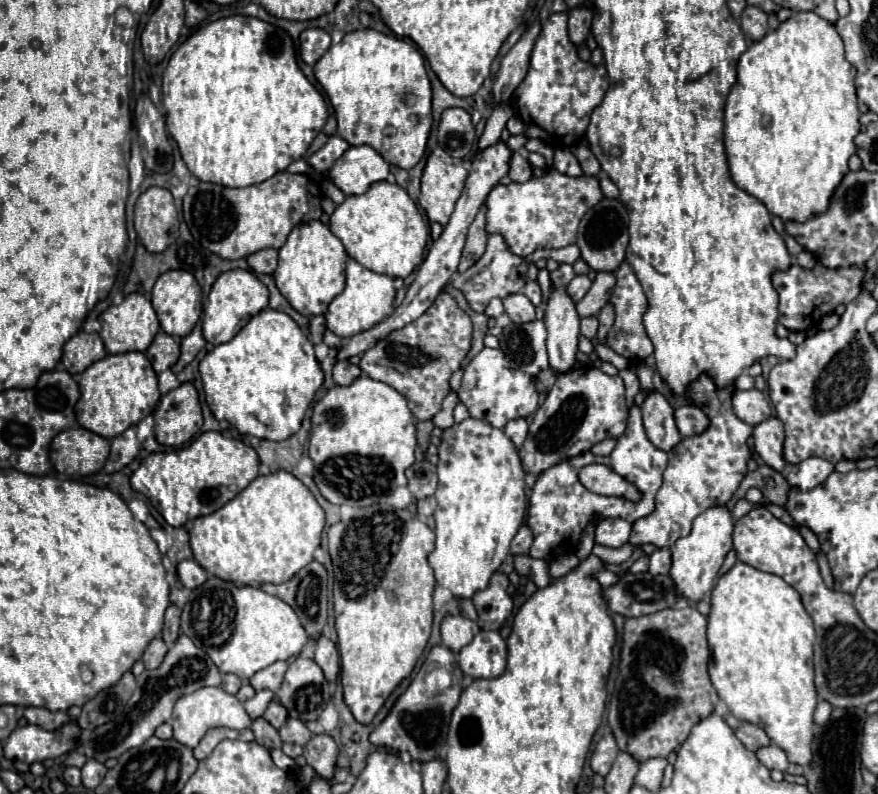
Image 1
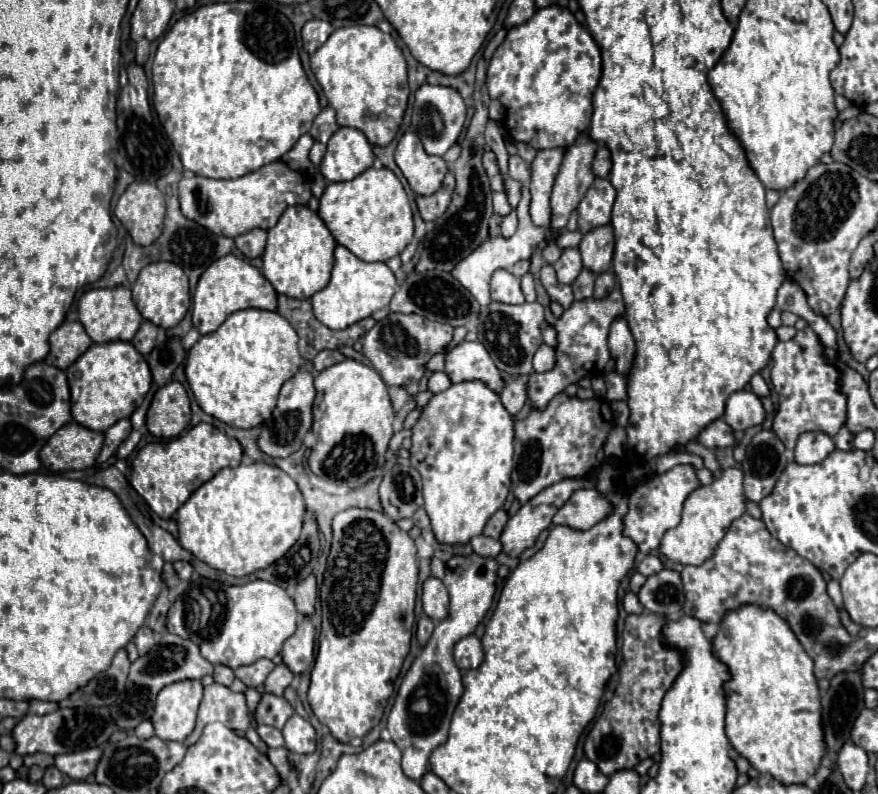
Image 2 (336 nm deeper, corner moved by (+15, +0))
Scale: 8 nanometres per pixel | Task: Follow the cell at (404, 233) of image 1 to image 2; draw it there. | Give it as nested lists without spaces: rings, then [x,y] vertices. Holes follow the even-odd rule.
[[[366,169],[352,181],[330,183],[322,197],[318,215],[334,235],[336,243],[352,251],[362,261],[388,261],[400,255],[414,235],[412,209],[398,177],[382,169]]]

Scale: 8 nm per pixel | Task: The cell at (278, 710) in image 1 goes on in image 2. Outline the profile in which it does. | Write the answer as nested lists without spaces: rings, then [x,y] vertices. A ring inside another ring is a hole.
[[[280,663],[280,665],[276,665],[276,669],[268,675],[268,679],[266,679],[266,683],[264,683],[264,689],[266,689],[266,693],[272,693],[272,695],[282,697],[282,695],[284,695],[284,689],[286,689],[288,685],[292,685],[292,679],[294,679],[294,675],[288,671],[288,667],[284,667],[284,663]]]

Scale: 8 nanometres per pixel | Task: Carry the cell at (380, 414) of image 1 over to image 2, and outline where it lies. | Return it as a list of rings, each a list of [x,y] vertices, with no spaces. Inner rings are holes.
[[[344,359],[336,367],[328,367],[314,379],[316,399],[312,405],[312,433],[316,445],[308,455],[314,475],[326,481],[340,481],[350,489],[370,483],[386,463],[388,443],[392,439],[394,411],[388,387],[382,377],[364,363]]]

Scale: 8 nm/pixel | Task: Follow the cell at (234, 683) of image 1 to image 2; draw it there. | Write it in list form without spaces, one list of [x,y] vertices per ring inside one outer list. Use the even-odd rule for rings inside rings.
[[[216,665],[216,667],[214,667],[214,675],[212,675],[212,677],[214,677],[214,681],[216,681],[216,683],[230,687],[230,685],[232,685],[232,681],[234,681],[234,671],[232,671],[230,667]]]

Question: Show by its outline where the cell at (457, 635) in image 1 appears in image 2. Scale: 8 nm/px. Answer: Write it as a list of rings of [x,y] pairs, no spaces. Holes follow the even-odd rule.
[[[430,577],[424,583],[422,605],[424,605],[424,613],[436,623],[444,621],[448,617],[448,591],[440,579]]]

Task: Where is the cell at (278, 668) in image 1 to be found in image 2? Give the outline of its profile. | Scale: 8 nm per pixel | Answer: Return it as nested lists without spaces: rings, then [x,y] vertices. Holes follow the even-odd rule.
[[[258,659],[252,665],[246,667],[238,667],[234,671],[234,675],[246,685],[246,687],[258,687],[264,683],[264,679],[268,677],[268,673],[274,669],[274,663],[270,659]]]

